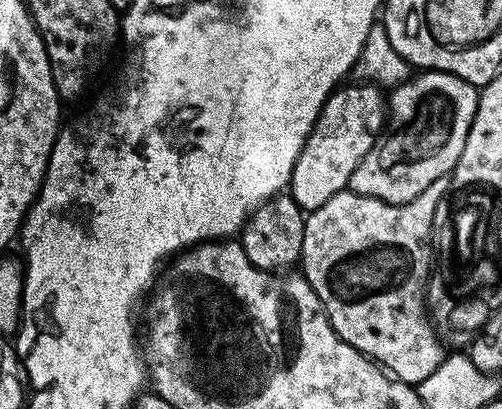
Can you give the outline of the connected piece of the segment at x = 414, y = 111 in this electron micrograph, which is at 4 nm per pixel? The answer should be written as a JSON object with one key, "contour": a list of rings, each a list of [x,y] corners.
{"contour":[[[438,69],[414,72],[409,80],[388,94],[385,128],[359,167],[355,167],[347,186],[348,192],[374,197],[392,205],[402,205],[415,199],[415,195],[427,191],[435,179],[448,178],[455,163],[459,163],[459,155],[463,155],[463,143],[467,143],[467,131],[471,131],[471,123],[475,119],[478,96],[478,86],[450,73]]]}

